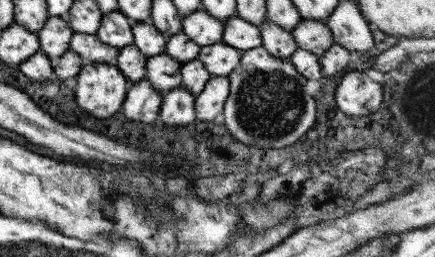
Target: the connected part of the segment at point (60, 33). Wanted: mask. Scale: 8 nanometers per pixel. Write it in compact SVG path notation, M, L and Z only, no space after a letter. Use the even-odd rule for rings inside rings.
M47 16L42 29L36 32L39 50L48 60L55 61L69 49L72 34L66 17Z

